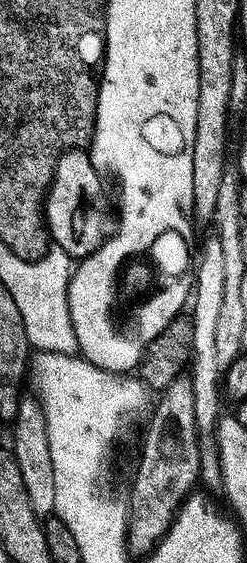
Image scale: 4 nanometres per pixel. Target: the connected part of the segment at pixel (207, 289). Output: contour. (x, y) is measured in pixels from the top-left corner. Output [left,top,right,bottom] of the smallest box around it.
[192,239,224,434]

